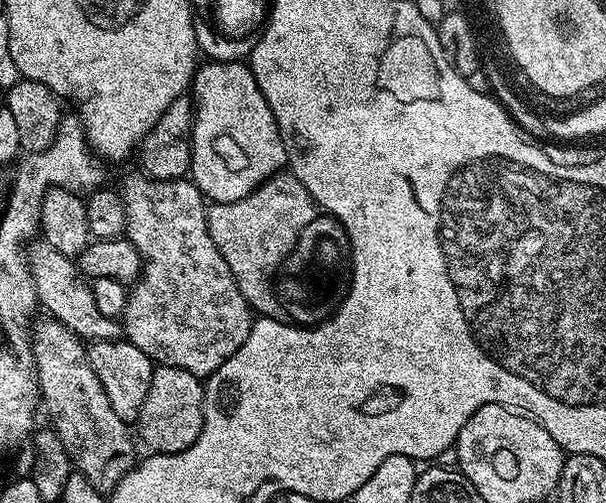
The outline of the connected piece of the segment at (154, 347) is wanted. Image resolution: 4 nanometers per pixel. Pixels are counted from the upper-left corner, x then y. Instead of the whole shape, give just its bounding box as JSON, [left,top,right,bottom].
[118,173,254,377]

